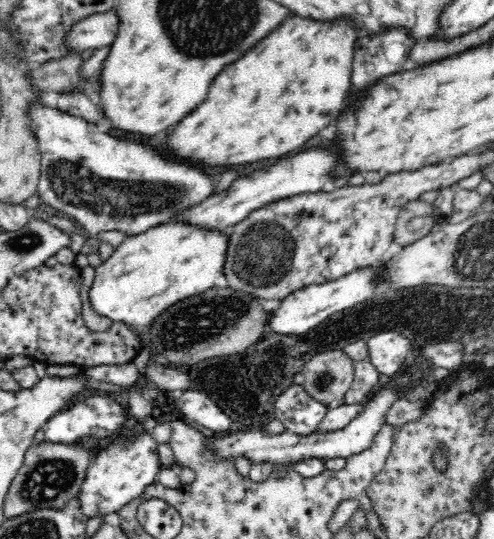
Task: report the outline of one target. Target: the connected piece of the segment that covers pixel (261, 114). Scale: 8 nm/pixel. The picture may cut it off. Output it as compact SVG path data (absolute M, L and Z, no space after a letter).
M288 16L276 30L272 30L258 46L248 50L238 62L226 66L210 86L208 98L188 114L178 132L172 132L168 148L178 158L200 162L202 167L222 164L248 164L284 156L300 148L306 140L318 134L324 126L338 118L351 87L354 44L362 35L360 27L348 17L312 20L302 16Z

